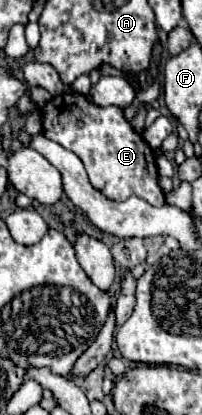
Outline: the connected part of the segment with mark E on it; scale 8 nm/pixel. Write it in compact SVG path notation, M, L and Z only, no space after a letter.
M67 90L61 92L57 96L53 96L43 108L43 136L61 144L65 150L73 152L75 156L81 158L89 182L95 190L99 190L101 194L105 194L111 200L127 200L129 196L139 196L143 200L147 200L153 206L163 206L165 204L165 194L159 186L159 174L157 174L157 166L155 166L155 152L145 144L145 140L133 130L133 126L129 124L129 120L123 114L123 108L119 106L97 106L89 96Z

